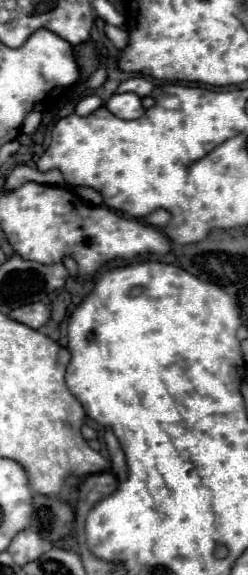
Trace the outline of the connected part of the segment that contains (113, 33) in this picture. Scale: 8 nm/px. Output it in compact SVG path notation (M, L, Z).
M106 25L106 27L104 27L104 33L106 33L106 37L114 43L116 49L122 51L124 45L128 45L128 33L126 33L126 29L114 27L114 25Z

